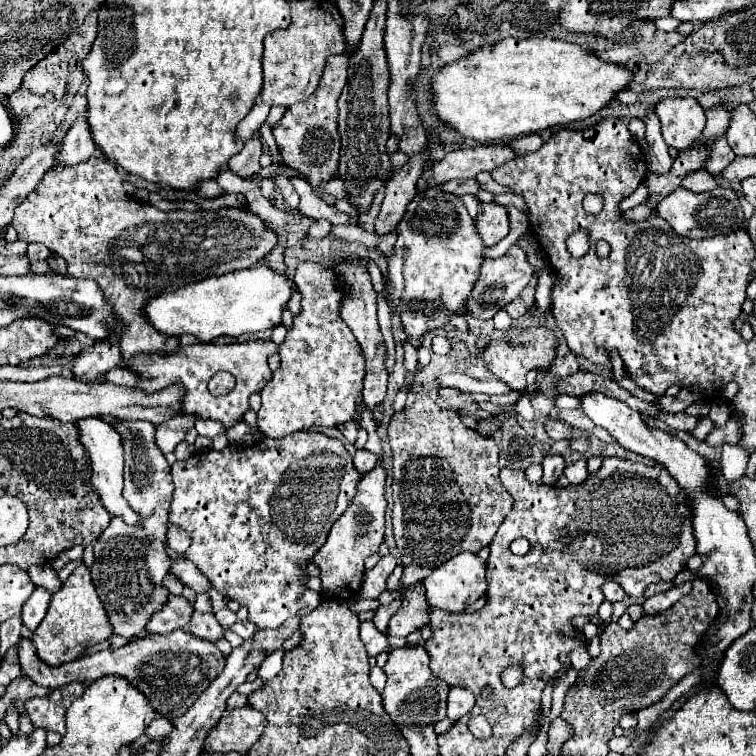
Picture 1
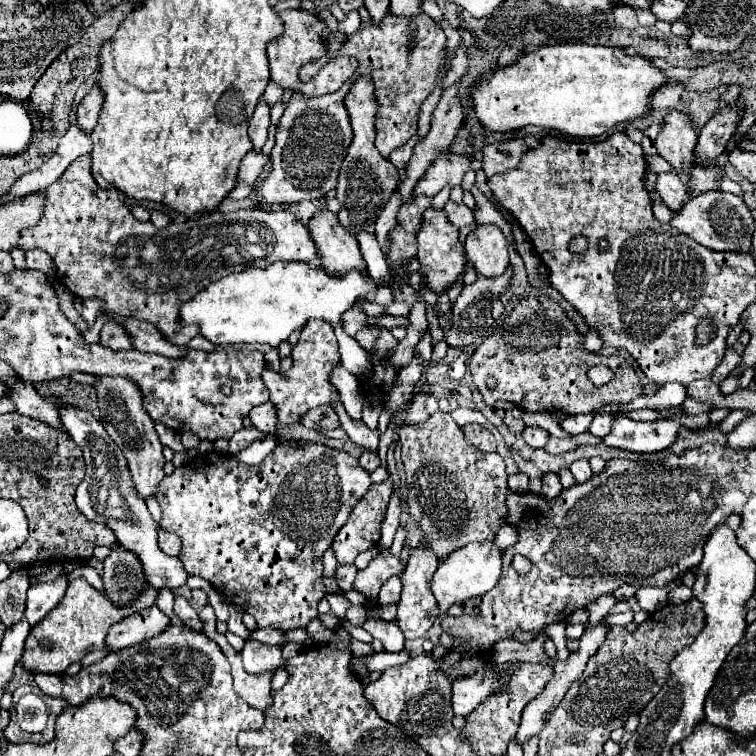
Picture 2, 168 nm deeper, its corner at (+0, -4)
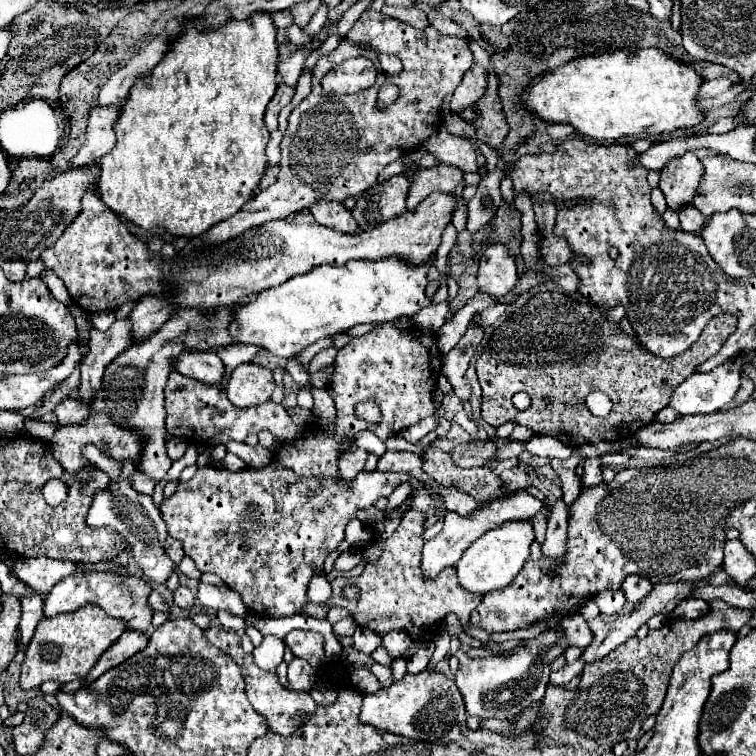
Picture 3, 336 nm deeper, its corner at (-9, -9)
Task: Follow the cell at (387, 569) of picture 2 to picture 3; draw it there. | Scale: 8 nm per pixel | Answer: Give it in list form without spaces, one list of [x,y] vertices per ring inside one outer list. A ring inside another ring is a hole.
[[[409,510],[409,514],[405,514],[401,524],[393,532],[393,536],[383,540],[383,554],[379,560],[367,564],[363,574],[355,578],[337,576],[331,582],[333,598],[325,606],[347,608],[359,626],[365,626],[379,636],[383,636],[389,630],[405,630],[413,638],[415,634],[427,634],[423,624],[435,624],[443,620],[449,612],[457,614],[461,624],[467,624],[471,612],[479,606],[481,598],[479,594],[467,594],[459,586],[459,582],[455,582],[455,568],[443,570],[443,574],[439,574],[439,578],[435,580],[423,578],[421,574],[421,548],[423,548],[423,532],[425,532],[423,520],[425,520],[423,512]],[[347,586],[359,588],[357,600],[345,598],[343,590]]]

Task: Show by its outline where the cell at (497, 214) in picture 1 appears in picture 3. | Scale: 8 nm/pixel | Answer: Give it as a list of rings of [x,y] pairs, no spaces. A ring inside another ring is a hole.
[[[505,244],[487,246],[487,250],[481,254],[479,260],[479,272],[477,272],[479,290],[501,298],[513,290],[517,280],[519,280],[517,266],[507,246]]]

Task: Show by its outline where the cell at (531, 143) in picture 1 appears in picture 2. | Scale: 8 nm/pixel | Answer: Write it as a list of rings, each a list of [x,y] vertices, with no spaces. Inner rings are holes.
[[[510,139],[504,143],[486,145],[482,151],[484,153],[482,169],[484,169],[486,177],[514,169],[526,151],[528,151],[528,145],[524,143],[524,139]]]

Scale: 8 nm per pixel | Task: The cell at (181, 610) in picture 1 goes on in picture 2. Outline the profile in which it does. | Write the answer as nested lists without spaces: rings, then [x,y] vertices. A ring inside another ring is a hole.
[[[156,605],[150,609],[142,609],[140,613],[130,615],[110,627],[106,635],[106,649],[120,651],[124,647],[138,645],[140,641],[160,635],[166,625],[170,625],[170,619]]]

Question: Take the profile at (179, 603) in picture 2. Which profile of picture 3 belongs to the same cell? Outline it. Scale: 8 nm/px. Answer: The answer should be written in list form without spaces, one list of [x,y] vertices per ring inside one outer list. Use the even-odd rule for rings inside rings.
[[[179,586],[177,592],[173,594],[173,598],[175,598],[175,604],[177,604],[181,610],[189,610],[189,608],[195,604],[195,598],[193,598],[191,590],[185,588],[185,586]]]

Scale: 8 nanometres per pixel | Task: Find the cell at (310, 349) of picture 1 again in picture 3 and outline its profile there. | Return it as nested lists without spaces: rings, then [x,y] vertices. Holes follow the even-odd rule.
[[[253,362],[237,366],[227,384],[227,394],[231,402],[235,402],[235,406],[259,404],[271,398],[273,390],[275,390],[273,372]]]

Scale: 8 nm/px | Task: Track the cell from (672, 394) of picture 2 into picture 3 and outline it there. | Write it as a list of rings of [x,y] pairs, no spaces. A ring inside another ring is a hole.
[[[737,358],[707,374],[691,374],[671,396],[669,406],[679,414],[709,414],[731,404],[739,388],[741,362]]]

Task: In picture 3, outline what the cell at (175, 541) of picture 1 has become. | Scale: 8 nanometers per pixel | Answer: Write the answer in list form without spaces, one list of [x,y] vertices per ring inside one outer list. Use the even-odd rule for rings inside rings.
[[[167,538],[167,540],[165,540],[165,552],[167,552],[167,556],[169,556],[175,564],[179,564],[179,562],[185,558],[183,544],[181,544],[179,540],[175,540],[175,538]]]

